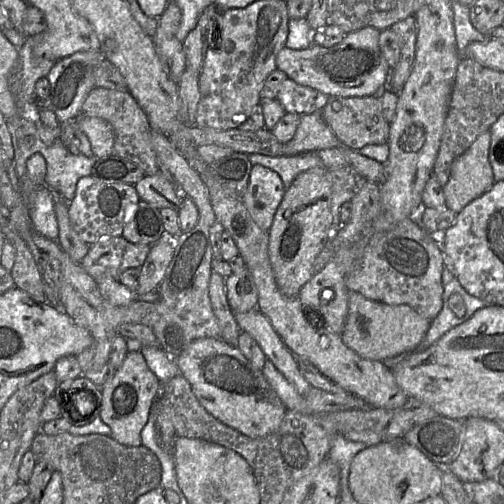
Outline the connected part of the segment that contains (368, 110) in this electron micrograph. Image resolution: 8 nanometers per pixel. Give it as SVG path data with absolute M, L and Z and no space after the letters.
M330 96L329 101L322 109L322 116L338 140L353 150L359 151L369 144L388 143L390 123L383 115L379 96Z

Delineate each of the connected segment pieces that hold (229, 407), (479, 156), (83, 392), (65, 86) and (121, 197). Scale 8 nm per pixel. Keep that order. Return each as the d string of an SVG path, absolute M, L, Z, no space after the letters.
M222 339L194 340L175 359L201 405L216 419L251 438L274 433L287 409L263 372L255 368L237 346Z
M490 130L481 133L452 164L450 178L443 191L446 206L457 214L495 183L489 161L490 142Z
M93 383L93 390L75 388L61 396L61 417L70 420L72 425L85 426L100 413L102 403L101 388Z
M97 50L76 52L56 61L46 76L50 85L48 98L36 99L39 109L46 108L51 110L60 123L78 117L82 113L82 106L87 95L96 87L93 70L104 59L104 54Z
M93 175L85 176L78 180L75 197L69 202L69 218L80 238L93 244L105 238L121 236L124 226L134 217L139 201L133 184L107 183Z

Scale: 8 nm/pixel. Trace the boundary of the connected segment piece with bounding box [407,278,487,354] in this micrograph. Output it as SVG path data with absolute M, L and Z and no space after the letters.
M453 278L451 282L445 285L443 300L442 310L431 322L423 341L416 348L407 352L413 354L426 350L448 331L460 325L477 310L487 305L484 301L470 295L461 286L457 278Z

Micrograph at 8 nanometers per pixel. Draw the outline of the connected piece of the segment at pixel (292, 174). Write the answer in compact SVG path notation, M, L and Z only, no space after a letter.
M304 152L293 156L277 157L251 153L248 156L253 165L260 164L277 172L282 178L286 189L291 186L300 173L323 166L323 162L316 152Z

